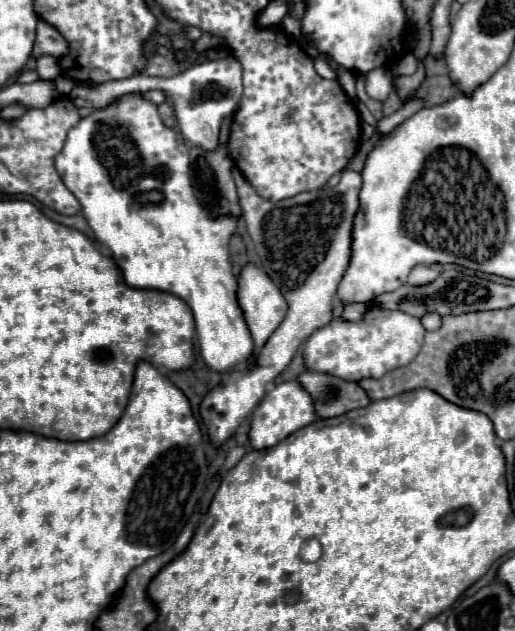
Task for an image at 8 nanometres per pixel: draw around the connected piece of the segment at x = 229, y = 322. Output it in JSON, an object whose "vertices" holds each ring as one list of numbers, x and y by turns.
{"vertices":[[127,94,119,104,109,104,83,118,67,134,65,146,55,158,55,168,63,184,81,202,83,216,95,238,111,248,113,260,125,274,125,282,133,288,169,292,187,302,195,318,203,362,211,370,227,372,253,356,253,340,237,302,237,278,233,276,227,250,237,226,233,222,213,222,201,210,191,186,189,148,177,132,161,122,157,106,137,94]]}

